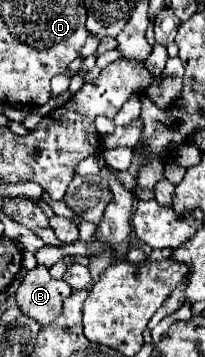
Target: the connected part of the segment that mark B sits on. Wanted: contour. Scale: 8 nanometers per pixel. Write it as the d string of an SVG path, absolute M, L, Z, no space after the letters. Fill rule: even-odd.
M36 266L30 270L16 290L18 308L30 318L38 320L42 326L48 326L60 310L64 298L72 294L72 288L64 280L54 280L46 266Z

